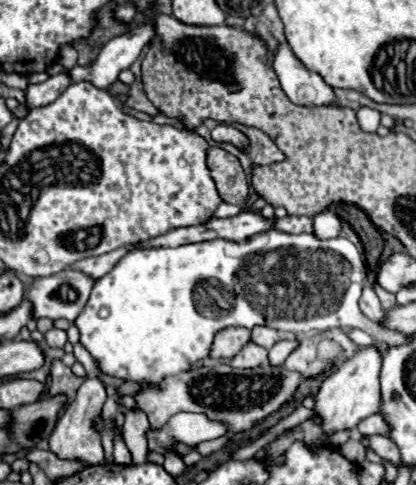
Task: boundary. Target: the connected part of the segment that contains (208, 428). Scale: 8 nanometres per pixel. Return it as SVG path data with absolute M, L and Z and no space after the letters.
M176 413L170 417L168 425L162 425L160 429L148 427L146 439L150 451L170 453L176 451L176 445L194 449L204 441L228 435L228 431L228 423L204 417L204 413Z

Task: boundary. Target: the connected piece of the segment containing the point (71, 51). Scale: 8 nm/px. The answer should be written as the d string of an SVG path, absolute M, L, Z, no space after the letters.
M64 45L64 49L60 49L60 57L56 57L56 61L66 69L72 69L72 65L76 65L76 59L78 51L74 49L74 45Z

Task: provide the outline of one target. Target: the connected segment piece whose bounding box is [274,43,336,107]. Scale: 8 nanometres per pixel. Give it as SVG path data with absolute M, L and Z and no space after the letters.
M282 43L280 49L276 51L274 71L280 79L282 91L296 105L320 107L320 105L332 105L336 99L334 89L326 85L318 73L306 69L290 51L288 43Z

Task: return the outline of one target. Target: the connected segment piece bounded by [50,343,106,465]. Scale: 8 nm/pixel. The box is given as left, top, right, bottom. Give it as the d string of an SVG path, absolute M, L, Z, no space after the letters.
M78 343L74 345L74 357L78 363L82 363L82 367L88 371L88 377L86 381L80 385L78 389L78 395L76 395L76 401L66 409L64 417L58 421L54 433L50 435L50 449L62 457L62 459L78 459L78 461L86 461L88 465L100 465L104 463L104 449L102 449L102 437L98 431L94 431L92 427L92 421L100 415L102 411L102 405L106 401L106 389L104 385L100 383L100 379L96 377L100 371L96 367L96 361L92 359L92 355Z

